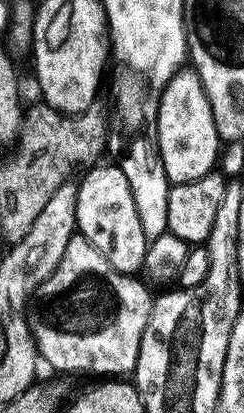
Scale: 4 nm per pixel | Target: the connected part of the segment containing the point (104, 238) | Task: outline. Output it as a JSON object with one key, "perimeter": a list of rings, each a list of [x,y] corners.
{"perimeter":[[[122,166],[94,167],[84,179],[78,180],[75,214],[78,234],[85,236],[102,253],[105,261],[113,265],[113,269],[135,275],[143,266],[149,240],[145,237],[145,229],[141,229],[141,217],[137,217],[137,205],[133,201],[129,181]]]}

